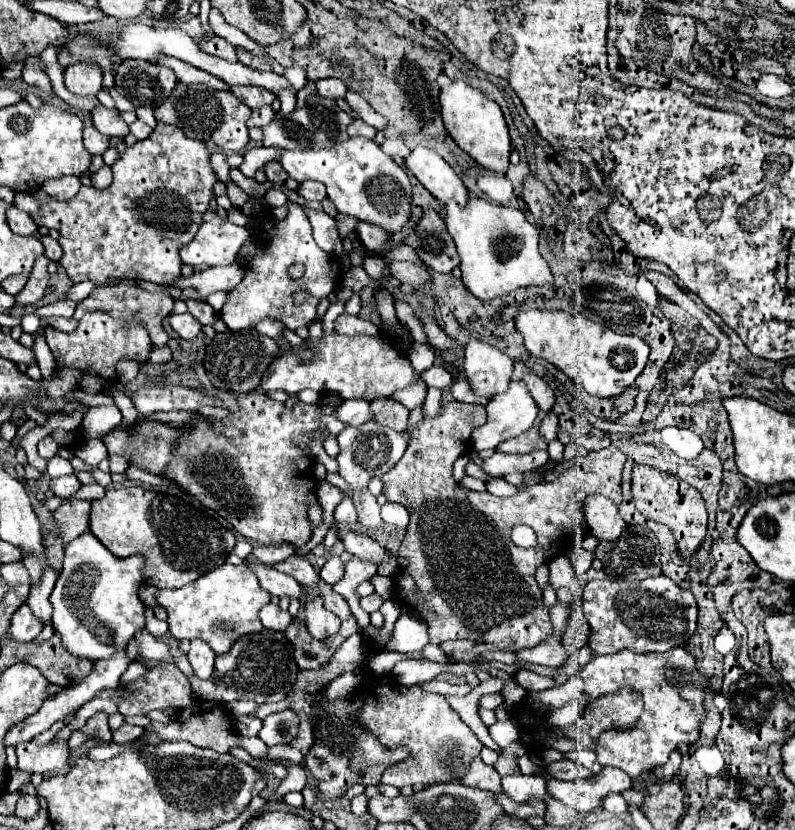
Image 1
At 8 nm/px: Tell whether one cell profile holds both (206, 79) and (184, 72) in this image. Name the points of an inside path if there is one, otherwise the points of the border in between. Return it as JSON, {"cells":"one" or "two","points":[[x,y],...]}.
{"cells":"one","points":[[195,75]]}

